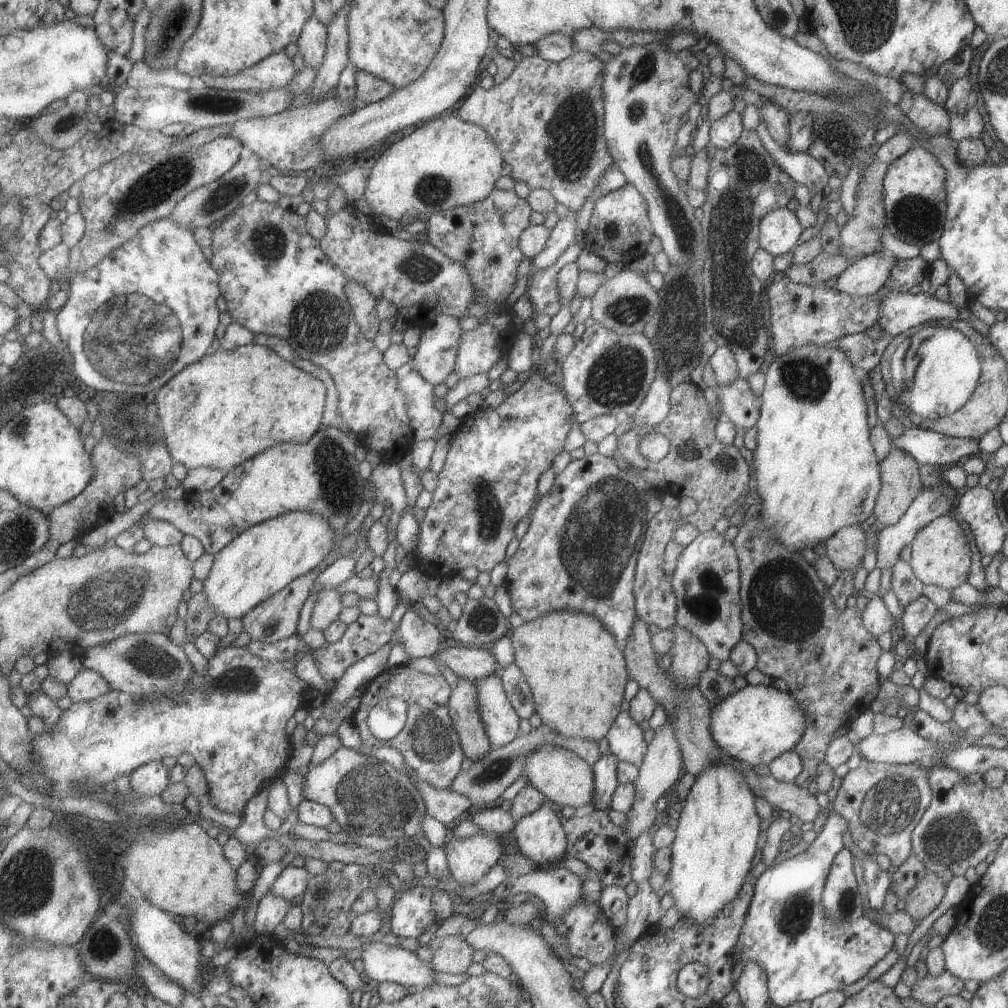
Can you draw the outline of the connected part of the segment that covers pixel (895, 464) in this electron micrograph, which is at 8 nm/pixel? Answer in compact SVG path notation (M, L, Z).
M895 447L879 463L880 489L872 519L880 528L895 524L923 488L918 466L909 453Z

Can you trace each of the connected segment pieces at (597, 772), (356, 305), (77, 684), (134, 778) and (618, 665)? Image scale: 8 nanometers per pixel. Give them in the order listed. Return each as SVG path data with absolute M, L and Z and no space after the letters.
M609 752L600 756L591 768L594 773L594 801L595 810L607 812L612 799L612 792L618 785L616 779L616 764L618 760Z
M351 277L346 284L346 293L363 334L375 340L377 334L380 334L379 324L382 320L377 310L378 298L362 282Z
M85 669L75 677L74 682L68 686L67 695L75 703L99 698L111 691L111 685L99 672Z
M161 761L142 764L129 775L131 788L139 795L145 795L146 797L161 795L172 783L170 770L167 770L165 764Z
M553 611L537 620L525 622L522 626L512 629L511 638L513 639L516 652L516 663L521 667L529 684L532 686L536 712L541 718L541 722L549 729L565 737L585 739L595 741L596 743L605 737L611 725L614 724L615 717L619 714L619 704L621 704L621 700L623 700L623 686L625 686L625 682L629 679L629 675L625 674L626 662L623 662L624 656L621 656L621 652L617 650L617 646L615 646L616 640L604 624L593 615L584 615L579 612L576 613L575 611Z

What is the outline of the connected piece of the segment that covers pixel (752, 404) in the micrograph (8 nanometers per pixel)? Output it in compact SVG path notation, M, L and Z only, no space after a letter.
M735 379L726 387L711 387L716 392L715 401L721 402L723 418L729 419L737 428L755 427L759 413L759 397L751 391L747 379Z

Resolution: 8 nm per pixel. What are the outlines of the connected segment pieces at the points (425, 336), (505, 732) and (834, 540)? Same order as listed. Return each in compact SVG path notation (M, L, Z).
M440 314L433 324L424 328L417 351L410 360L423 375L423 378L436 385L441 384L441 382L444 383L447 380L447 376L451 372L455 372L460 340L463 333L464 330L461 330L459 319L453 315Z
M490 674L476 680L478 703L493 746L502 747L520 735L518 710L508 697L502 677Z
M849 525L830 536L823 544L826 557L840 571L855 573L861 567L861 558L865 554L866 538L864 528L860 525Z

